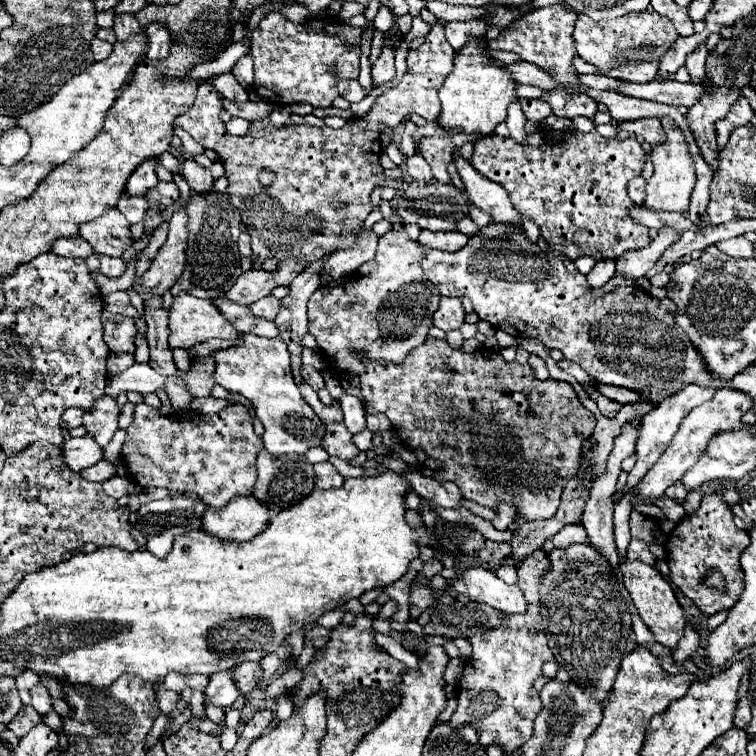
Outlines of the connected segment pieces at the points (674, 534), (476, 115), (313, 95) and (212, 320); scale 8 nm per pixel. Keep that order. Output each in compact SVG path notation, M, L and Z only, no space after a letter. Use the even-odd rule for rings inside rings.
M710 493L704 497L700 509L694 515L686 515L668 535L664 549L670 567L672 583L688 597L702 613L714 615L736 603L740 591L744 589L744 573L740 571L740 555L749 546L750 537L734 525L734 515L728 509L720 493ZM716 569L726 581L726 589L714 589L704 583L708 573Z
M486 37L472 39L464 51L454 55L454 69L440 89L442 113L438 123L442 127L462 127L464 133L490 135L498 123L506 121L508 105L518 101L518 85L520 83L508 71L496 65L494 57L488 53Z
M268 11L258 27L250 35L250 51L254 57L254 91L268 103L274 105L290 105L290 103L300 103L306 101L314 107L330 107L332 101L338 97L336 83L340 79L358 79L360 73L360 29L358 27L348 27L342 25L334 19L310 19L308 23L290 23L284 19L278 11ZM344 43L352 45L352 51L344 49ZM336 65L338 73L332 77L326 67Z
M180 293L170 305L170 349L190 349L206 339L238 339L238 331L208 299Z

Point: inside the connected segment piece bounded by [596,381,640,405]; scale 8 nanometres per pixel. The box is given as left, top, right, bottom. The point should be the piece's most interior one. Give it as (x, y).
(619, 394)

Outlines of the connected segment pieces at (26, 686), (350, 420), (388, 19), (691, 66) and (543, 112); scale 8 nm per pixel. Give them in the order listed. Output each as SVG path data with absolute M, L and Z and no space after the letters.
M22 671L20 677L16 677L16 685L18 685L18 693L20 693L20 699L22 699L22 705L30 705L28 691L36 681L38 681L38 675L32 673L32 671Z
M342 395L340 407L344 411L344 425L350 433L360 433L366 429L366 415L364 415L364 405L358 397L352 395Z
M380 7L378 15L376 15L376 19L374 19L374 27L380 29L382 33L386 33L386 31L392 27L392 23L394 23L394 19L392 19L390 9L388 9L388 7Z
M700 43L700 45L696 47L696 51L692 51L692 53L688 55L686 67L688 67L688 71L690 71L692 81L696 81L696 79L700 79L700 75L704 75L704 59L706 59L706 55L708 55L706 43Z
M520 99L520 105L522 105L526 119L534 123L544 121L552 113L552 109L548 107L548 103L544 103L544 99Z

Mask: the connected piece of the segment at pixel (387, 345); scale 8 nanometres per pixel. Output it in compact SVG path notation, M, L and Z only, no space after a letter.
M388 231L378 241L376 257L360 265L358 271L348 281L334 287L318 287L312 293L312 297L308 299L308 329L316 337L318 347L324 351L324 355L330 357L340 371L360 373L364 369L360 361L354 357L354 351L364 351L374 359L400 361L410 349L418 347L426 339L440 293L436 291L436 285L428 283L420 267L420 261L424 257L426 257L424 247L412 241L406 231Z

